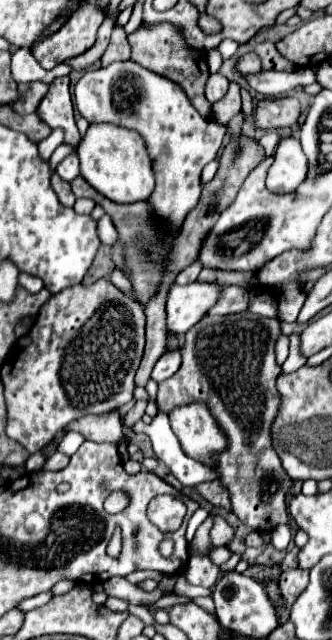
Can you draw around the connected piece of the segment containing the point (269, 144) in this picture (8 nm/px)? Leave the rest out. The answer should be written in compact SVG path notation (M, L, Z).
M264 132L262 136L258 136L258 142L260 142L260 146L264 146L266 156L272 156L276 144L280 142L280 134L276 134L276 132Z

